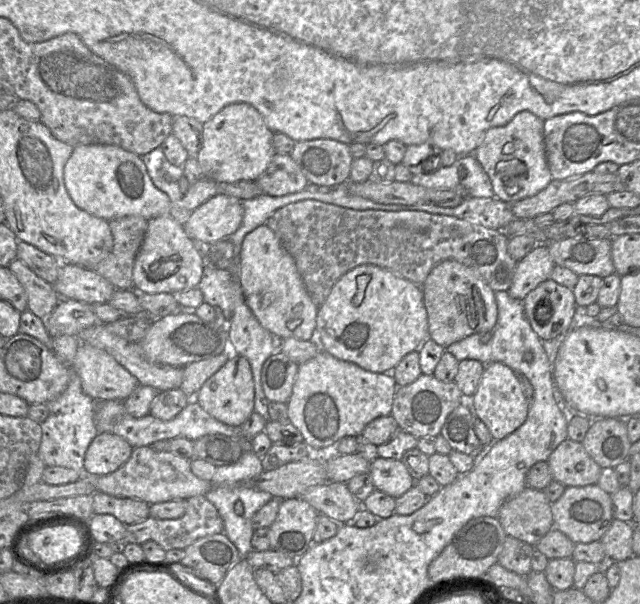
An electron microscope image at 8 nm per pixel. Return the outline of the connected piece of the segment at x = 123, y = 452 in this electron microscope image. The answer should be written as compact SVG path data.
M109 432L99 433L87 448L84 457L84 473L110 474L130 458L133 449L118 435Z

